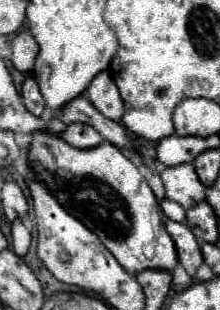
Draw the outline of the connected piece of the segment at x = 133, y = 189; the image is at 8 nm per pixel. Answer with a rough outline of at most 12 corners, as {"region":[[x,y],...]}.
{"region":[[32,132],[26,162],[128,274],[174,272],[160,204],[114,144]]}

